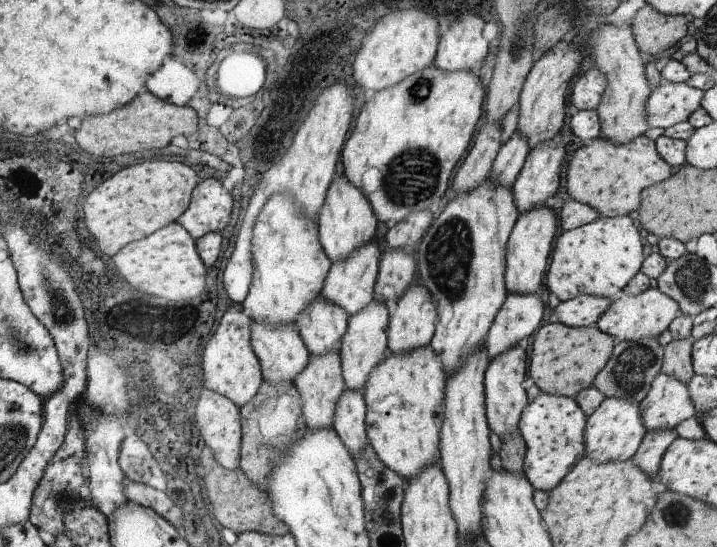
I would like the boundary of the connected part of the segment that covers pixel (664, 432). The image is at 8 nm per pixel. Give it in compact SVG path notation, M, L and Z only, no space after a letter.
M675 429L650 430L644 436L642 445L632 458L641 467L641 470L645 471L645 474L648 474L652 478L658 488L660 483L658 474L661 459L676 438L679 438L679 435Z

